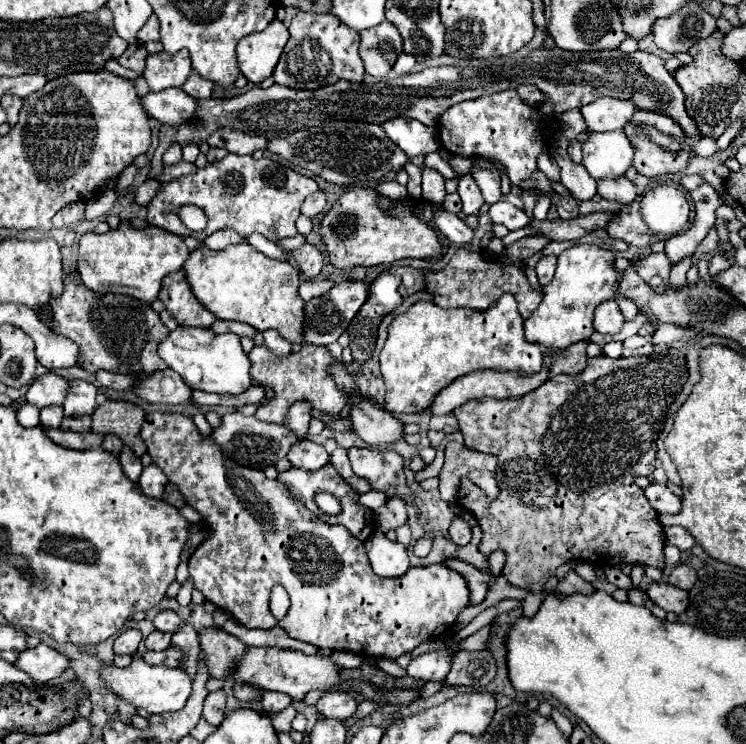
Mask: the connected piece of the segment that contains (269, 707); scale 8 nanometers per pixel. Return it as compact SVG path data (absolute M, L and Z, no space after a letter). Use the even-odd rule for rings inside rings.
M266 691L262 695L262 709L264 709L266 715L272 715L272 713L278 713L278 711L286 709L290 703L292 703L292 699L288 699L288 695L284 695L284 693Z

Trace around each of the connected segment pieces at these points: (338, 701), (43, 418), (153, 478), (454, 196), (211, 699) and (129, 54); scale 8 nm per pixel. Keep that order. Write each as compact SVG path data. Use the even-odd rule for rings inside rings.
M326 691L318 701L316 701L318 713L330 719L350 719L356 711L356 701L348 693L340 691Z
M50 405L40 411L40 423L48 429L58 429L62 417L64 417L64 411L60 405Z
M156 465L144 467L144 471L142 471L140 479L138 479L138 485L142 487L142 491L144 491L148 497L156 497L156 499L162 497L164 489L166 489L166 483L168 483L166 475L164 475L164 473L160 471L160 467L156 467Z
M457 192L447 194L442 207L451 213L460 213L462 211L462 202Z
M216 691L216 693L208 693L206 701L204 701L204 709L202 709L202 717L214 725L220 727L222 719L224 719L224 705L226 705L226 693L224 691Z
M138 43L136 47L128 47L124 51L124 55L120 55L120 59L116 59L122 67L128 67L128 69L134 69L138 73L144 71L144 65L146 65L146 47L142 43Z

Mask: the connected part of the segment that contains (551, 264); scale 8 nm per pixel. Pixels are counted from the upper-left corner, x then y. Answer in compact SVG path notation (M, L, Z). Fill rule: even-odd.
M546 255L546 257L542 257L542 259L538 261L538 265L536 265L536 275L538 275L538 281L540 281L542 287L552 281L554 271L556 271L556 257L554 257L554 255Z

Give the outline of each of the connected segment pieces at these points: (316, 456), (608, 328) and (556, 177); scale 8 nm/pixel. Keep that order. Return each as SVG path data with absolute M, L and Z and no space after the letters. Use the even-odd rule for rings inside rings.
M302 441L296 443L290 453L288 459L294 467L302 467L302 469L320 469L328 463L328 453L322 445L316 445L312 441Z
M604 301L600 307L596 307L594 311L594 329L598 333L618 333L624 325L624 315L618 307L618 303L612 301Z
M544 149L538 157L538 169L552 181L560 181L560 167L556 165L556 161L550 157L550 151Z

